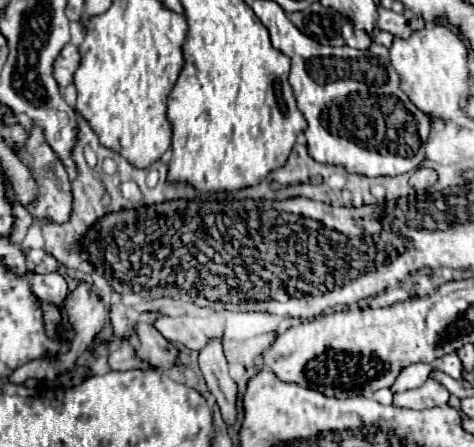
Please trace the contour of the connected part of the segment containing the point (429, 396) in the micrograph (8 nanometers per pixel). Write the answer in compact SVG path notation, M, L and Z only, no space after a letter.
M426 379L426 383L418 389L408 389L402 395L394 395L394 405L404 409L426 409L426 407L442 407L448 405L448 389L436 379Z

